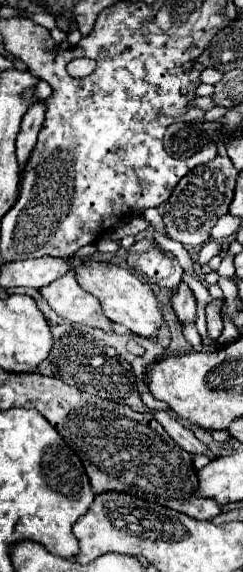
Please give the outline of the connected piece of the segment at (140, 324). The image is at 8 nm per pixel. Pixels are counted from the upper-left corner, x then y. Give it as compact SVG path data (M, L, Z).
M97 260L77 262L75 264L75 278L83 290L87 290L89 294L93 294L99 300L103 314L111 322L119 322L125 328L129 328L133 334L143 336L143 338L157 336L157 332L165 320L161 314L161 304L149 284L141 282L137 276L129 274L129 270L125 270L121 266L115 266L109 262L97 262Z

